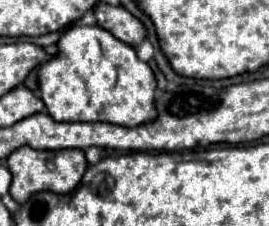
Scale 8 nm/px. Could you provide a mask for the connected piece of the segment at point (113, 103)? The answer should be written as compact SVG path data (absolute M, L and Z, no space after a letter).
M73 25L67 29L57 41L57 53L53 59L39 67L37 79L41 99L55 121L109 121L125 127L141 125L141 121L153 121L153 95L157 81L151 67L137 57L131 45L125 45L97 25Z

